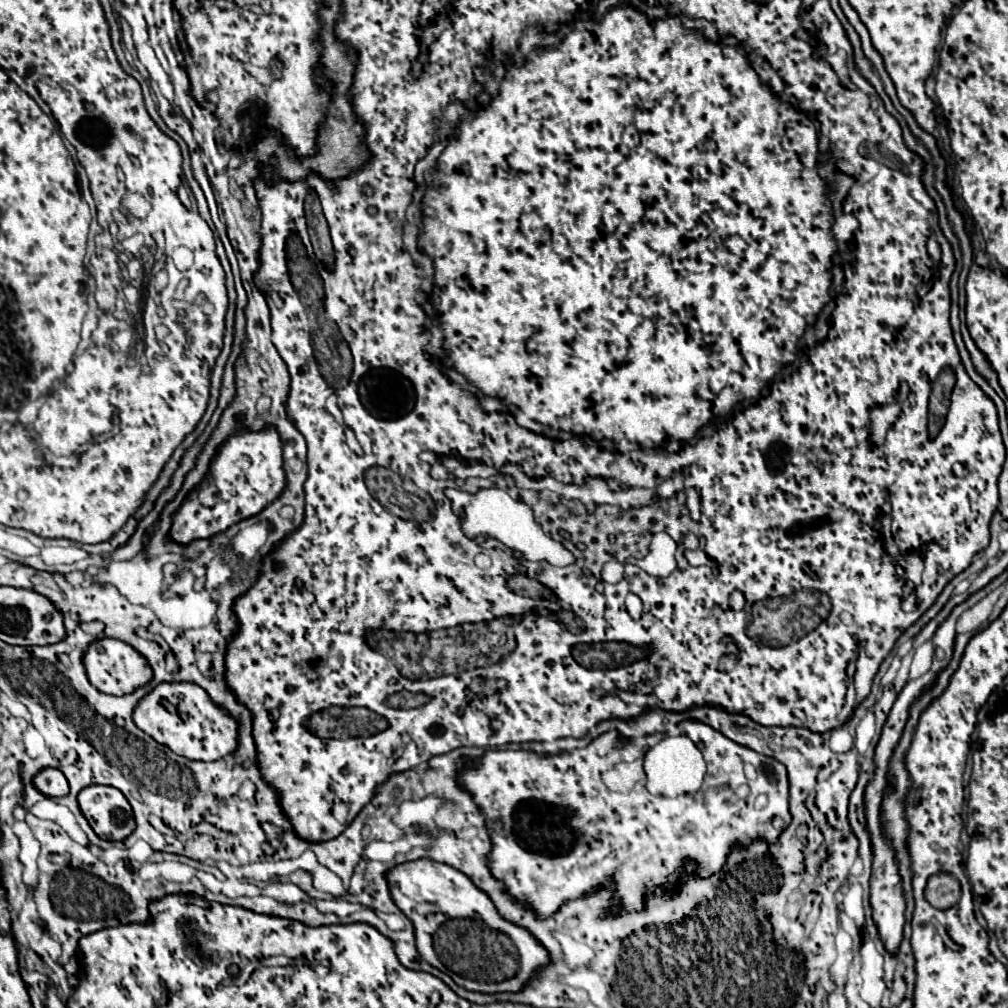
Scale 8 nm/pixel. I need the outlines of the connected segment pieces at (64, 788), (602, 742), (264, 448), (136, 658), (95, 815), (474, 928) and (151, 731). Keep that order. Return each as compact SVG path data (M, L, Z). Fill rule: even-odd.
M55 768L41 770L33 782L35 782L37 790L43 792L45 796L57 798L57 796L69 794L69 782L67 782L67 778L63 776L61 770L55 770Z
M681 722L679 734L689 736L703 752L703 758L707 762L707 776L697 792L675 798L653 796L645 786L637 786L637 790L631 790L627 794L611 792L601 780L601 774L619 762L637 760L641 748L653 744L651 736L633 738L627 744L621 742L617 734L603 734L595 738L587 748L571 750L569 754L557 754L553 758L541 758L539 754L529 754L525 750L487 750L475 768L467 766L461 772L459 780L469 792L473 792L477 806L481 806L481 812L487 816L487 830L493 840L489 864L493 874L505 882L507 892L521 898L529 908L537 910L539 918L547 918L549 914L555 914L563 902L579 898L583 892L597 890L597 886L605 880L605 848L617 848L617 854L607 858L607 876L615 878L623 910L641 910L643 894L671 880L683 858L693 858L699 864L699 874L709 876L721 870L733 844L745 846L757 836L765 838L767 842L777 842L777 834L781 834L781 830L789 824L787 768L775 758L761 756L749 748L729 742L721 732L699 722ZM749 762L751 766L757 766L755 780L749 780L743 772L743 766ZM759 796L765 796L767 804L757 810L755 800ZM511 814L521 814L519 822L513 822L513 828Z
M241 426L235 434L231 434L227 440L221 442L215 458L211 460L209 470L213 474L219 500L211 508L199 506L197 502L189 500L185 500L179 506L179 510L173 514L169 530L169 538L177 544L187 546L193 540L211 540L227 532L241 520L261 514L271 502L275 502L283 494L287 478L283 470L283 446L277 428L265 426L255 432L249 430L247 426Z
M103 638L99 642L93 642L87 648L85 668L87 668L89 680L93 682L93 686L97 686L97 690L105 694L131 694L137 688L151 682L153 678L149 662L145 662L145 658L133 646L121 640L113 640L113 638Z
M87 786L77 800L99 838L125 840L137 828L129 800L113 786Z
M431 858L399 864L389 872L389 890L415 926L421 958L449 974L457 984L465 984L465 990L481 994L521 992L541 968L551 964L549 950L527 928L503 918L493 900L453 866ZM419 902L437 902L439 910L421 916L415 910Z
M163 682L157 686L147 698L137 704L133 720L153 740L169 746L175 754L189 760L215 762L235 752L239 746L239 722L227 710L215 704L201 686L189 682Z

